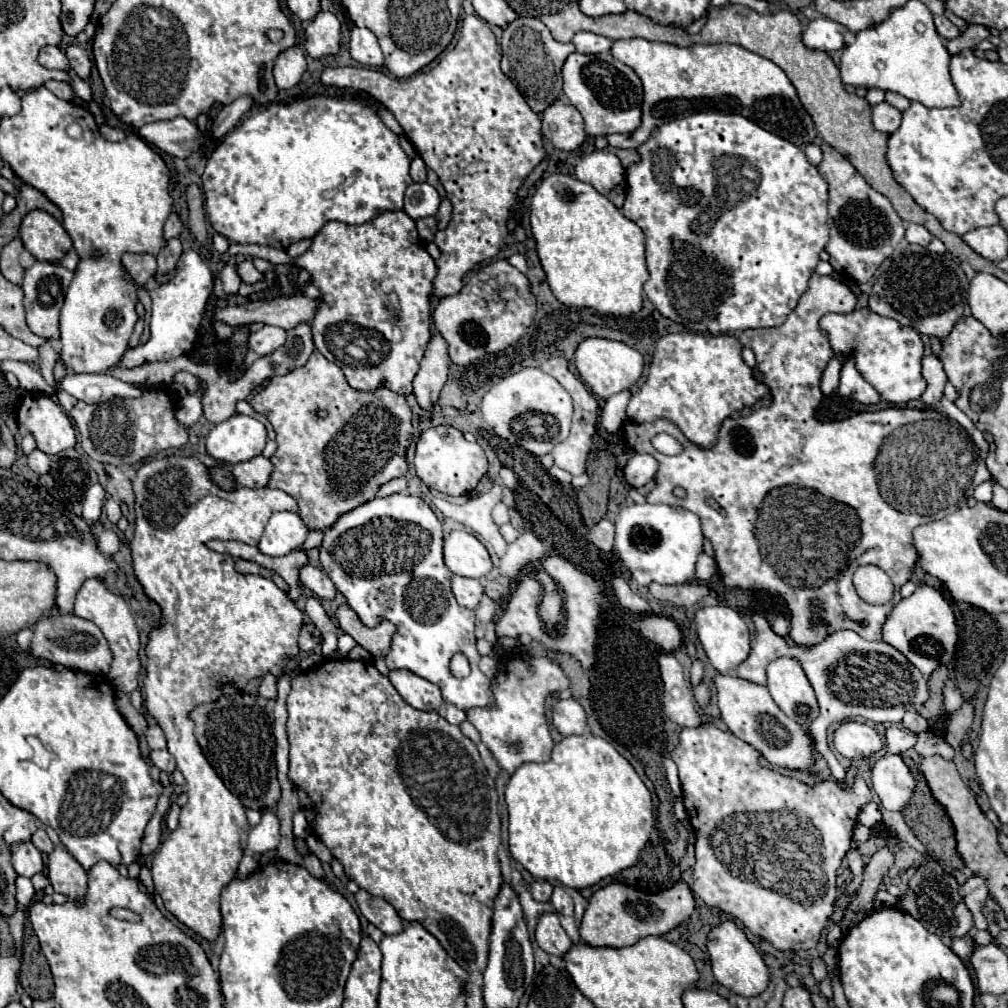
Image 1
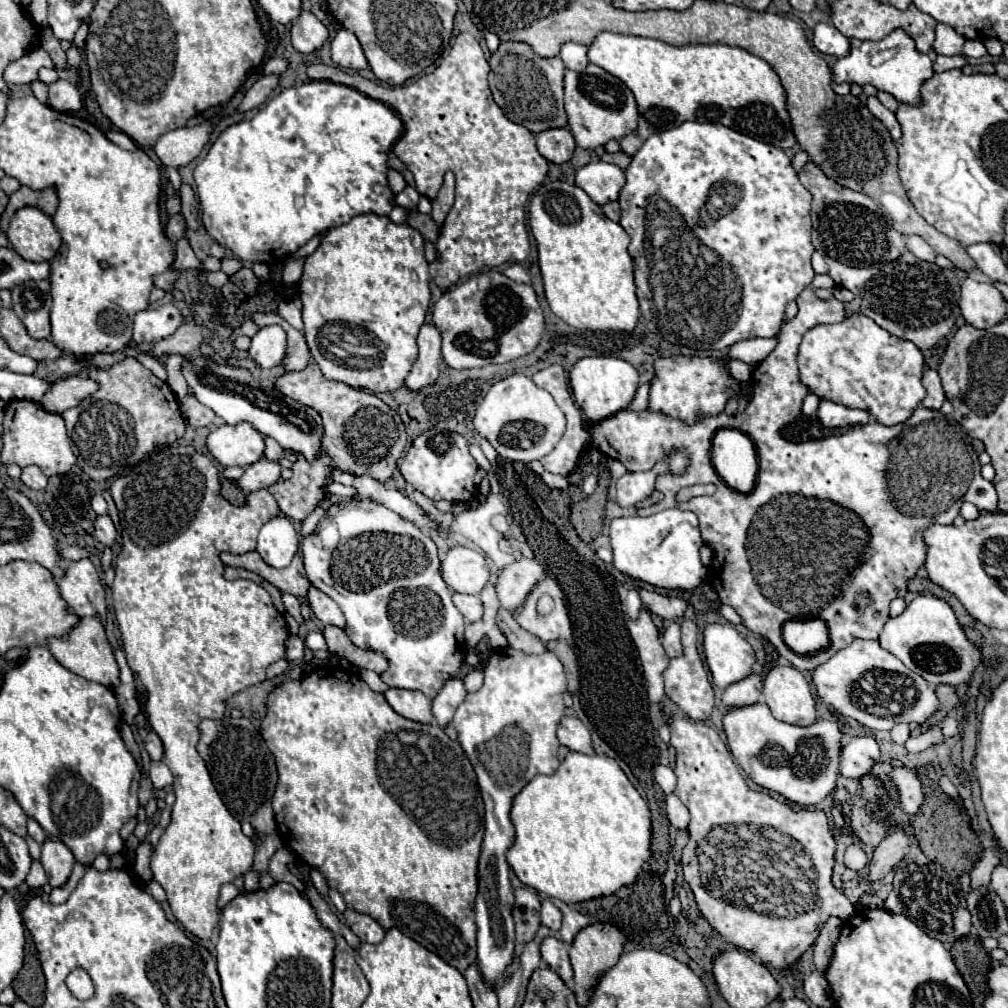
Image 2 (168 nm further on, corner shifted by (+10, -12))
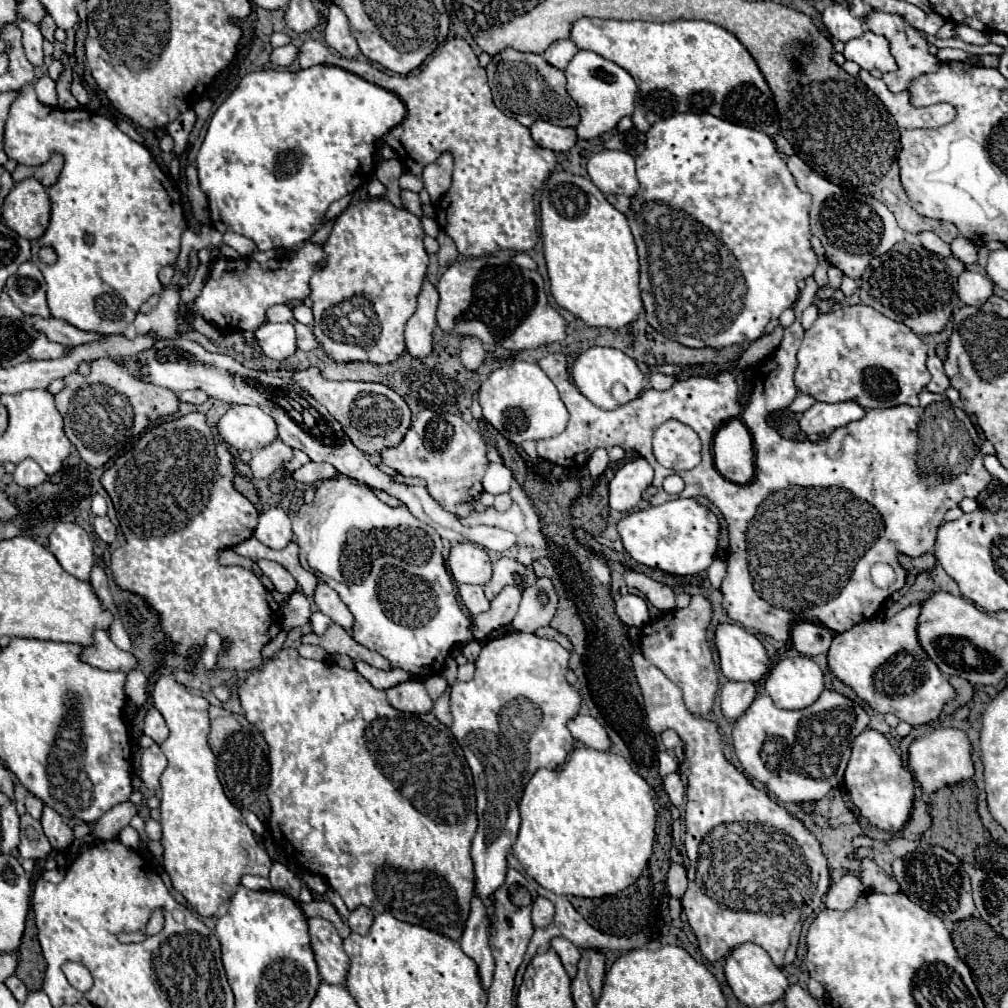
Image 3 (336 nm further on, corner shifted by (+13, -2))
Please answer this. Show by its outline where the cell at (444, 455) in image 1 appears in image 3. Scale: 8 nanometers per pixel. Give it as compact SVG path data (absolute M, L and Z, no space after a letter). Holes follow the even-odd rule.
M422 409L412 421L402 443L382 453L384 465L396 469L406 477L422 477L428 483L428 493L446 509L458 517L468 515L482 493L482 475L488 467L486 443L472 425L452 413L436 413Z

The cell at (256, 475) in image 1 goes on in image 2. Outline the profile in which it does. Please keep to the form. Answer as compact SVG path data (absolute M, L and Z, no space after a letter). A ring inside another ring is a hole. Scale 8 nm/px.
M259 459L257 463L249 465L245 469L245 475L237 481L239 487L243 491L259 491L259 489L267 489L273 483L279 481L281 477L281 465L277 461L269 461L269 459Z

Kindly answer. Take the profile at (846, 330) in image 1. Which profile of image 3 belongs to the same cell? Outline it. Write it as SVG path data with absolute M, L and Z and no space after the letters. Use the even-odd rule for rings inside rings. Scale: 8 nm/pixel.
M844 305L832 313L818 315L812 327L804 333L804 341L798 349L798 367L794 373L796 387L812 395L816 401L838 403L856 401L864 409L876 407L898 407L898 405L918 405L918 393L928 385L930 373L926 369L928 347L914 335L904 323L896 323L868 305Z

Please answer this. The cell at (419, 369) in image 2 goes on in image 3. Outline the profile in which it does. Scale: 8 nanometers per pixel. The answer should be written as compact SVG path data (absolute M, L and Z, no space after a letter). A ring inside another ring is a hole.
M426 279L418 295L418 309L406 323L406 351L416 359L424 359L432 351L436 309L438 309L438 291Z

